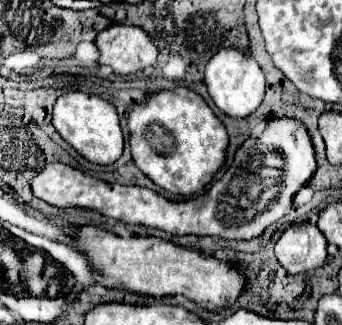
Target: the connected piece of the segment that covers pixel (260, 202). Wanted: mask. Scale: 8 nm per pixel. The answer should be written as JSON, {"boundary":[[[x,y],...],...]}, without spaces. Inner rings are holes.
{"boundary":[[[265,118],[265,130],[255,140],[245,140],[233,158],[231,168],[225,176],[199,198],[175,202],[165,196],[139,186],[109,184],[81,170],[51,162],[33,178],[33,194],[51,206],[67,208],[79,206],[97,210],[103,216],[119,220],[123,224],[143,224],[159,228],[169,234],[195,234],[195,236],[217,236],[223,240],[253,240],[265,232],[267,226],[283,218],[291,206],[293,196],[305,186],[315,174],[315,146],[309,130],[297,118]],[[269,154],[281,154],[281,166],[267,162]]]}

